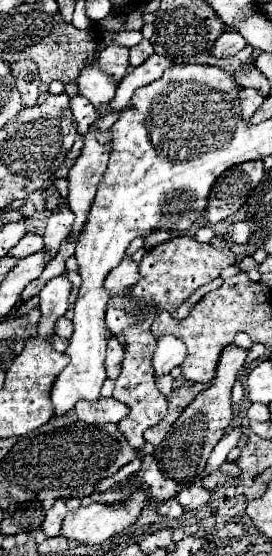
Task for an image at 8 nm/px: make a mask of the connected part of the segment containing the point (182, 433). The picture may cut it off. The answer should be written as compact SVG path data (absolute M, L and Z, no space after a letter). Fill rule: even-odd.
M230 345L224 349L218 369L216 369L214 385L208 387L206 391L202 391L200 395L196 395L196 399L182 411L182 417L178 417L178 421L174 423L174 429L170 429L170 433L164 437L164 443L160 443L156 447L154 459L158 461L162 473L166 473L166 477L170 477L174 481L196 481L196 477L204 471L212 449L224 437L224 429L232 421L230 391L232 391L232 385L236 381L240 367L244 365L246 355L248 355L248 351L244 351L236 345Z

